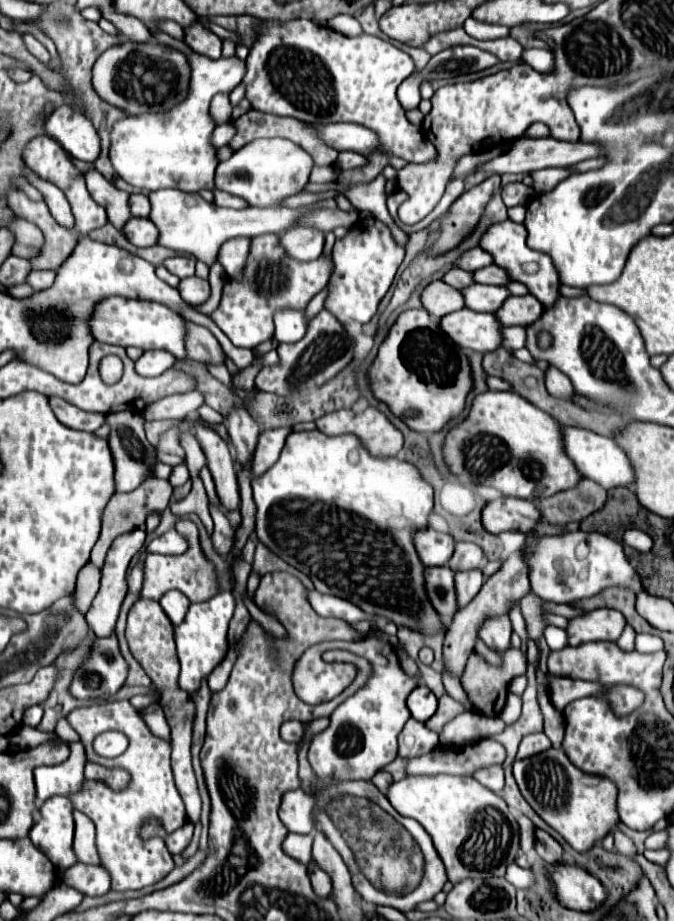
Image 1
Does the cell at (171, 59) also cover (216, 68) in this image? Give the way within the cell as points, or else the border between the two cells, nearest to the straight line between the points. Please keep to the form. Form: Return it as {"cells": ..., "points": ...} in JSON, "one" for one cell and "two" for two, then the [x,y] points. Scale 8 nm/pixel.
{"cells":"two","points":[[159,113],[170,111],[173,107],[179,106],[187,99],[190,91],[192,69],[185,53],[168,45],[153,41]]}

